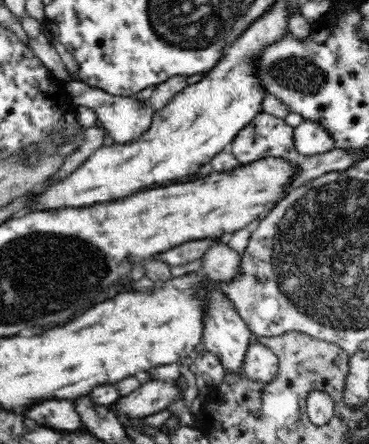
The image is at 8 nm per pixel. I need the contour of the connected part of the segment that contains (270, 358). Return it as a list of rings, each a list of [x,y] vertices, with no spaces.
[[[251,342],[241,363],[241,375],[259,383],[273,381],[278,373],[278,358],[273,351],[260,342]]]

